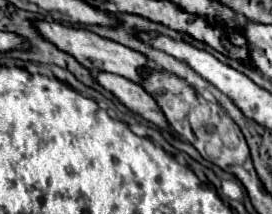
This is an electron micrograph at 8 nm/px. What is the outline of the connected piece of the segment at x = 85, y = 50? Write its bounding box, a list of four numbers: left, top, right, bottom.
[37,21,149,83]

